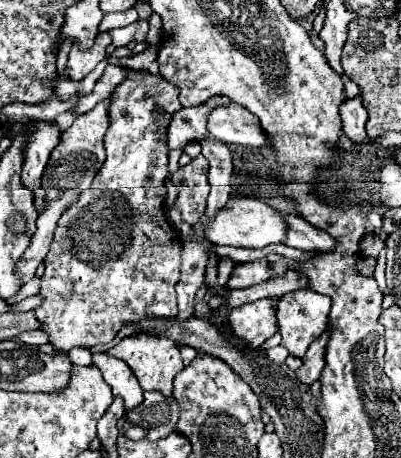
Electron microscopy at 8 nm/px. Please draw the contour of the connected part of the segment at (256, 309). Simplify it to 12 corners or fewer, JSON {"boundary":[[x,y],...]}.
{"boundary":[[272,299],[232,309],[230,333],[258,351],[276,333]]}

